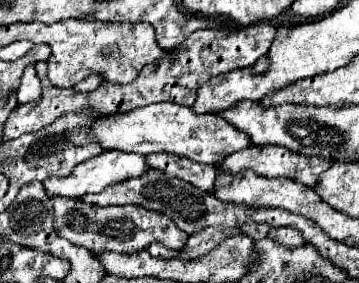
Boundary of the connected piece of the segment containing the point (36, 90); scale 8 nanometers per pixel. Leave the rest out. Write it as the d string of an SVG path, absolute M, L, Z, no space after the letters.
M28 65L18 87L18 103L28 103L34 101L36 97L40 97L40 81L36 77L34 65Z

